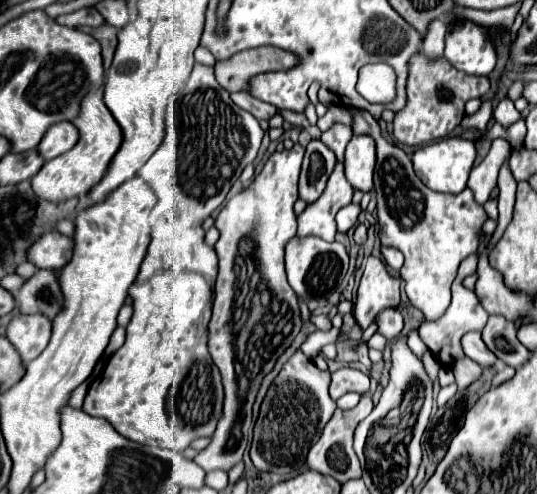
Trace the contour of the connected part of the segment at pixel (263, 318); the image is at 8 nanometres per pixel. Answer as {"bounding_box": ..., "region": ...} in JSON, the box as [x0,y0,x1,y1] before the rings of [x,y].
{"bounding_box":[195,144,303,472],"region":[[[295,144],[291,150],[271,154],[253,182],[233,196],[215,220],[219,240],[213,248],[219,258],[219,274],[209,322],[209,352],[223,376],[225,408],[211,444],[195,458],[205,472],[229,470],[241,462],[249,430],[253,430],[251,410],[259,386],[301,330],[297,296],[285,276],[283,248],[297,232],[293,204],[303,152],[303,146]]]}

